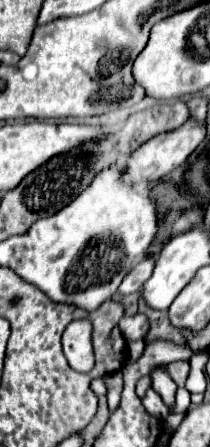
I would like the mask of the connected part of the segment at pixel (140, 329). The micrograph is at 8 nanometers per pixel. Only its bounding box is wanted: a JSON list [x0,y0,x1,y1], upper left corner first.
[118,314,148,340]

